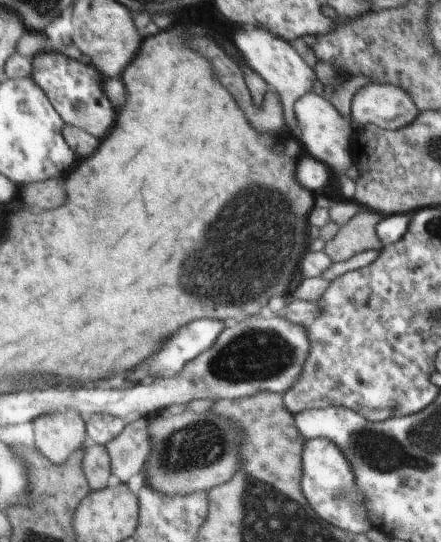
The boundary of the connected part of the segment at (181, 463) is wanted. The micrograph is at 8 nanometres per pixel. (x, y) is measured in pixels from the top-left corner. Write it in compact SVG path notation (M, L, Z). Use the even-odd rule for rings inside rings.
M190 409L181 414L160 414L150 418L149 432L152 436L152 449L145 470L145 483L155 490L168 495L184 495L197 491L210 491L213 487L227 482L241 470L243 462L242 443L246 438L241 425L219 413L197 413Z

